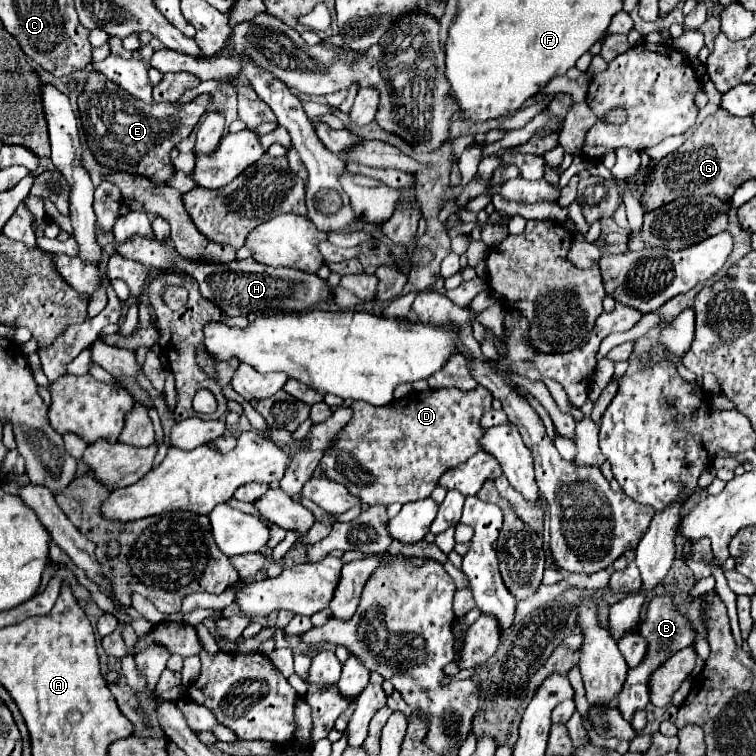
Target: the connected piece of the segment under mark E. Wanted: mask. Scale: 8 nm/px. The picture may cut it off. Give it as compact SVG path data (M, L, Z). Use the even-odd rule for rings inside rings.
M91 72L79 92L77 104L87 146L103 168L135 172L135 176L147 176L149 180L155 180L155 184L165 184L175 174L175 166L169 162L169 152L191 134L211 100L211 94L199 94L187 104L145 104L139 98L125 94L103 74Z

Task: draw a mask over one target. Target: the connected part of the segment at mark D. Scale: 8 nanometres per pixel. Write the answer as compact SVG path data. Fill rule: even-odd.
M477 386L471 392L459 392L459 388L441 388L441 390L425 390L411 392L407 398L393 400L385 406L371 406L363 402L353 402L349 408L353 410L347 428L335 436L335 444L327 448L321 460L321 472L347 486L347 490L361 498L363 504L407 504L413 500L421 500L431 496L435 486L439 484L439 476L447 472L447 468L455 468L463 460L469 460L475 452L481 450L479 440L487 432L481 426L481 416L489 410L489 400L493 400L491 392L483 386Z

